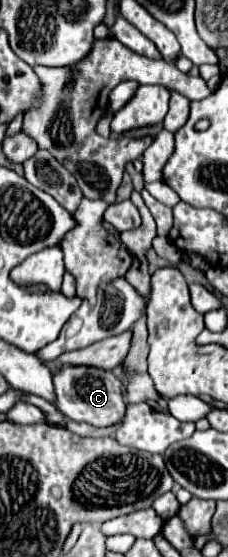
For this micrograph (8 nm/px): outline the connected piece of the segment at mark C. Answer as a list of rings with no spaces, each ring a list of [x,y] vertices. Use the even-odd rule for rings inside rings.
[[[62,365],[58,373],[54,373],[54,391],[56,391],[56,405],[58,409],[74,421],[86,421],[94,427],[108,427],[118,423],[126,413],[126,403],[122,397],[122,383],[120,379],[106,369],[98,367],[74,367]]]

